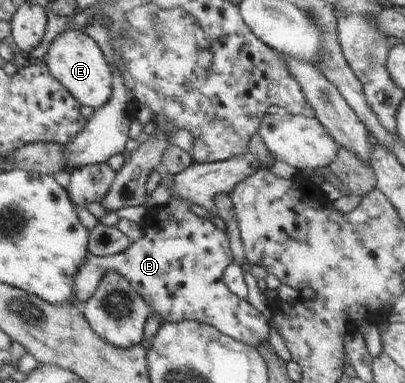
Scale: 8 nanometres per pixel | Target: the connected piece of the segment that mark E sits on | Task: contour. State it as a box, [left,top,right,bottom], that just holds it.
[42,28,112,109]

